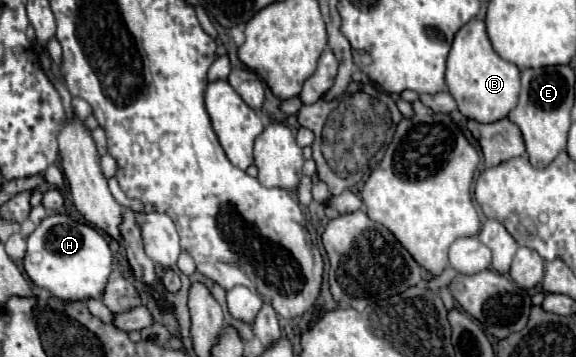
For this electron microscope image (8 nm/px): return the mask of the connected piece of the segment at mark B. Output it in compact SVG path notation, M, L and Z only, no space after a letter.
M471 19L457 31L447 57L445 81L449 93L457 101L459 111L475 121L499 121L499 117L507 117L509 111L517 105L521 91L519 67L501 59L493 51L493 45L485 33L485 21L479 19Z

